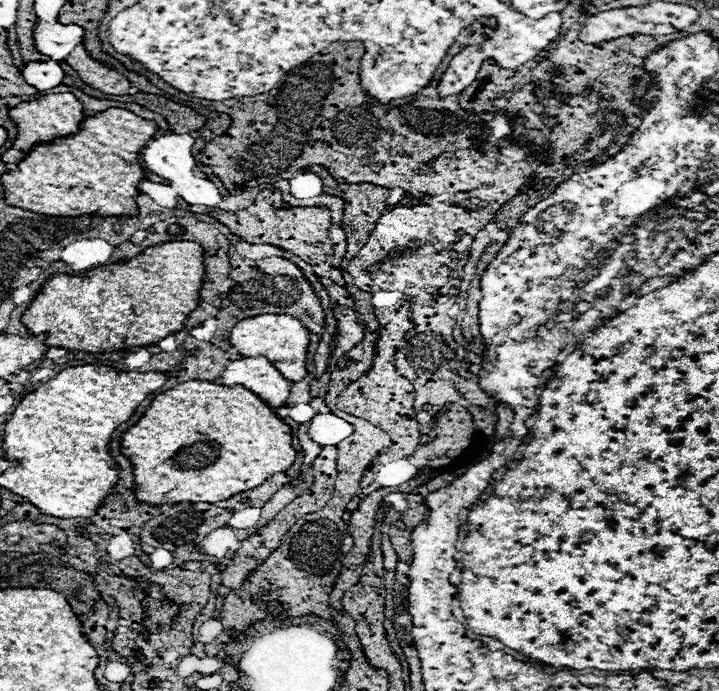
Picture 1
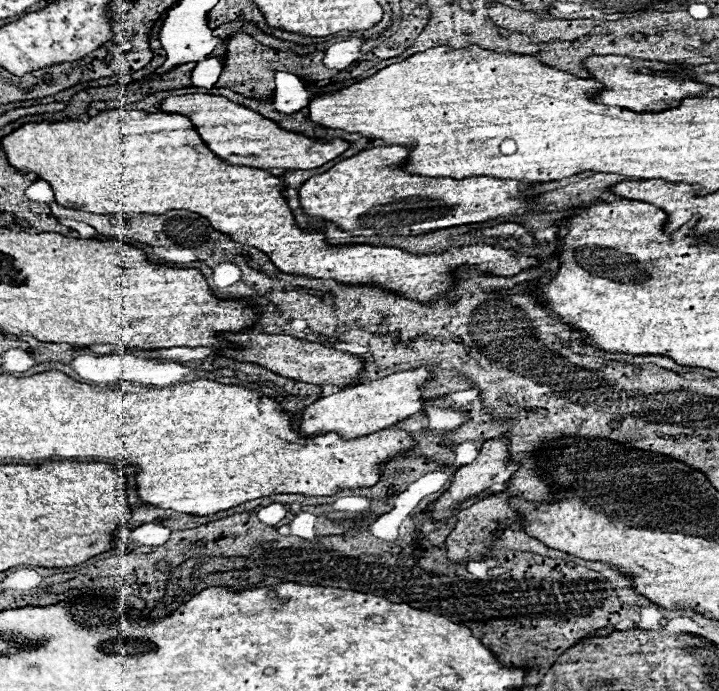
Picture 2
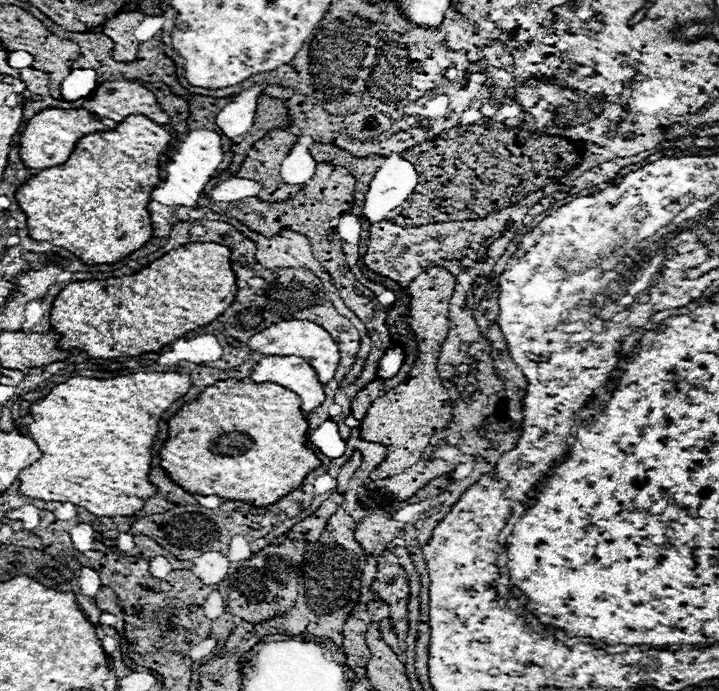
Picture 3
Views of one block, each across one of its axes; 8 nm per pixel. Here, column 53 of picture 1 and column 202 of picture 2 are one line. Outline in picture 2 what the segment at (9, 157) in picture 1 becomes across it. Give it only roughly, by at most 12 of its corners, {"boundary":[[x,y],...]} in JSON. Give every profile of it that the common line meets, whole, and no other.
{"boundary":[[210,94],[168,96],[224,162],[310,170],[350,144],[318,142]]}

